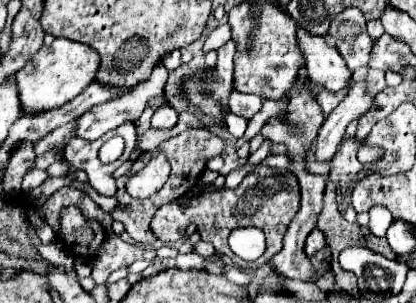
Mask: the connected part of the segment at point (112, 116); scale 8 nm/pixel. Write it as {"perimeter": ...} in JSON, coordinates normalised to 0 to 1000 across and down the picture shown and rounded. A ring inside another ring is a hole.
{"perimeter":[[[382,201],[373,221],[368,221],[368,241],[358,261],[329,274],[325,287],[315,287],[305,307],[276,320],[276,327],[262,327],[252,340],[238,340],[228,353],[219,353],[214,366],[204,366],[190,393],[185,393],[185,432],[180,432],[180,452],[195,452],[204,465],[228,465],[238,452],[248,452],[252,439],[281,426],[286,413],[305,406],[305,399],[329,399],[339,386],[339,373],[349,366],[353,340],[368,327],[368,320],[382,320],[397,307],[397,274],[401,274],[401,254],[406,254],[406,234],[397,228],[392,201]]]}

